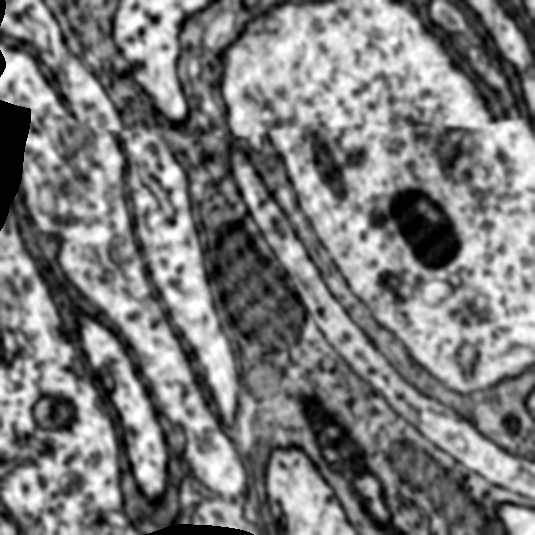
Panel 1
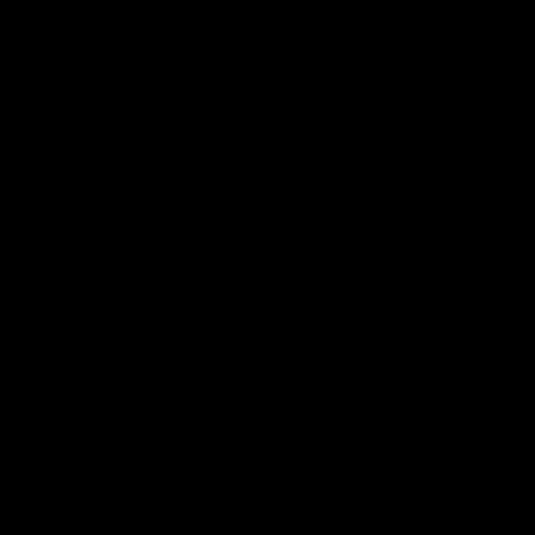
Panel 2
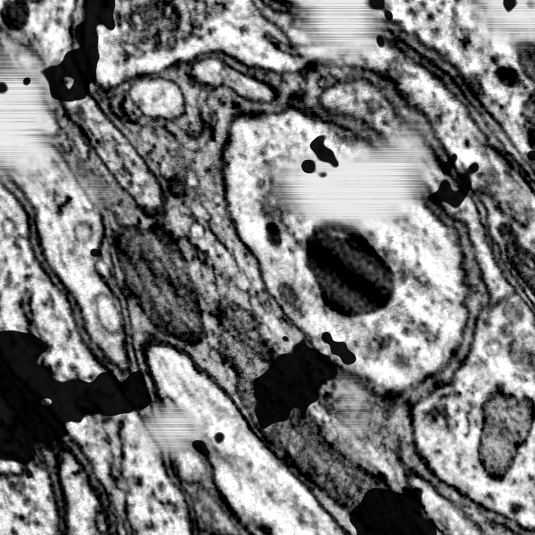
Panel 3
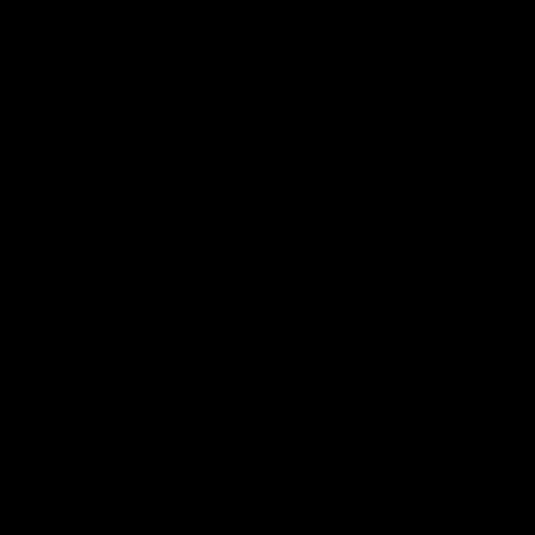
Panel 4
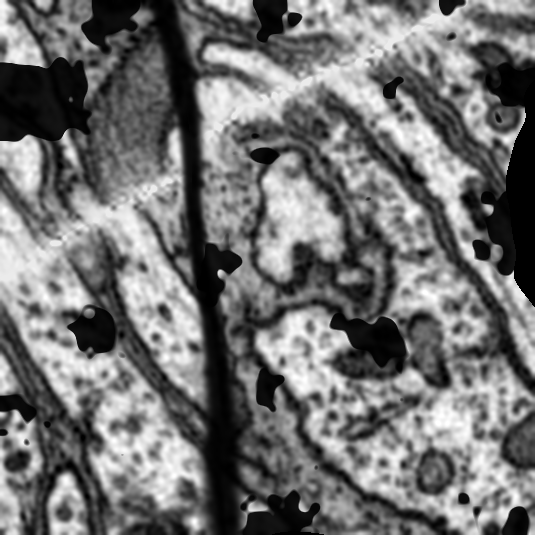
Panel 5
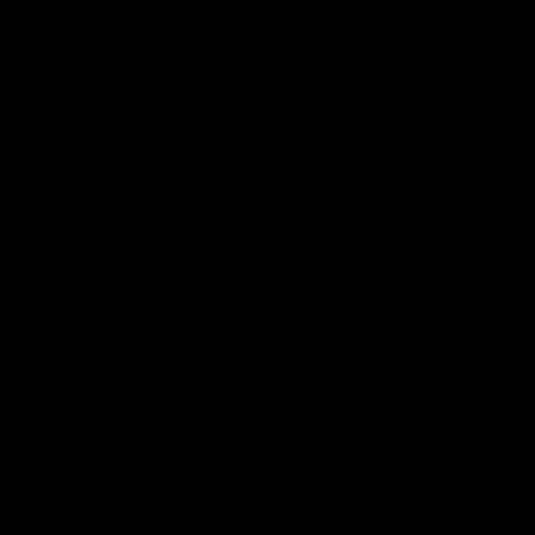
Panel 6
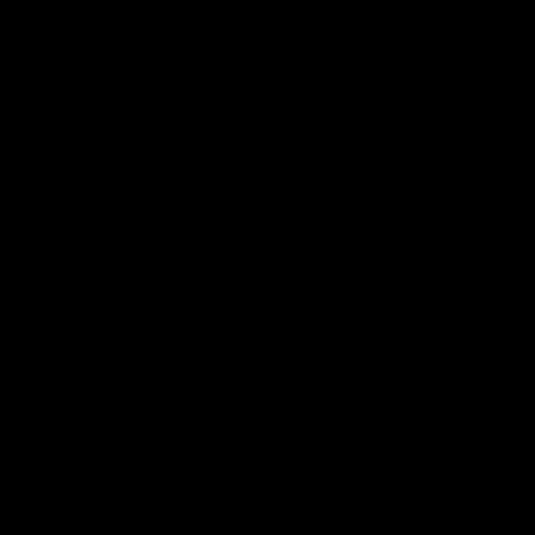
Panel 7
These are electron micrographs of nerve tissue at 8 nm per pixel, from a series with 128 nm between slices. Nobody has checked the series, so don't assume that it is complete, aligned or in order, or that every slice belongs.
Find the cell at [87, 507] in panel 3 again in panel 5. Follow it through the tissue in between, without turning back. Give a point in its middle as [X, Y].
[67, 514]

